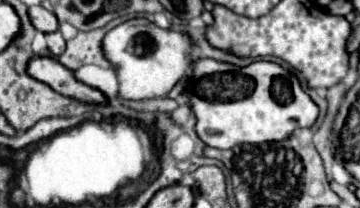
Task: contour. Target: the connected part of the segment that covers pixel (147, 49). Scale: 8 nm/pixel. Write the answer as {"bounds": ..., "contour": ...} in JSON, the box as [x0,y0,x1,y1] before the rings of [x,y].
{"bounds":[104,17,194,99],"contour":[[[136,17],[110,29],[104,37],[104,55],[118,67],[120,97],[124,99],[154,99],[164,97],[172,87],[192,69],[194,59],[190,55],[192,37],[184,31],[162,29],[146,17]]]}

